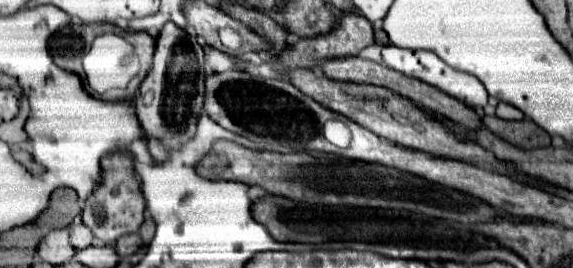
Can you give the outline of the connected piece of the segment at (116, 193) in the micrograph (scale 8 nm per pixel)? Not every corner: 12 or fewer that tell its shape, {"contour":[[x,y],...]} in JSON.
{"contour":[[133,158],[101,160],[101,184],[83,208],[95,238],[115,244],[143,224]]}

